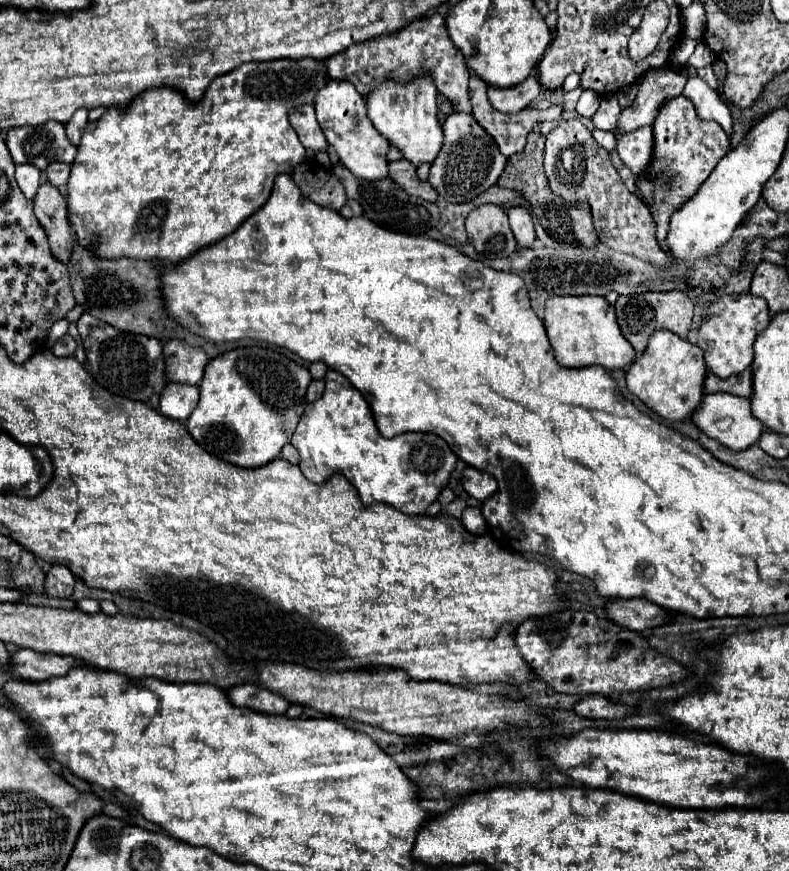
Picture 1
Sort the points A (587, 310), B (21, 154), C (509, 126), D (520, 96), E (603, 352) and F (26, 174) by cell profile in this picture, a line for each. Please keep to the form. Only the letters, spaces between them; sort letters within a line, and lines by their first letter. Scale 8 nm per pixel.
A E
B
C
D
F

